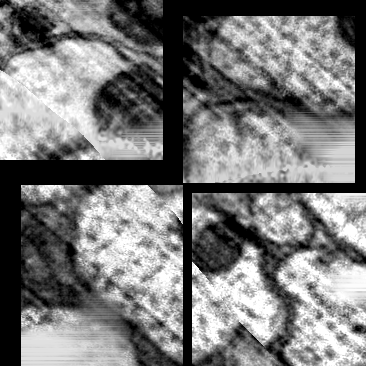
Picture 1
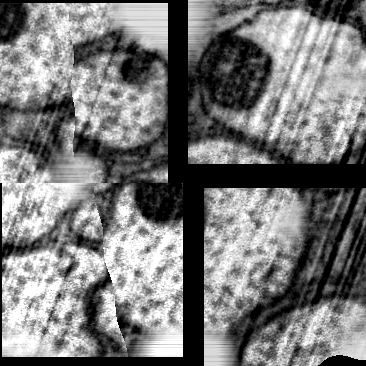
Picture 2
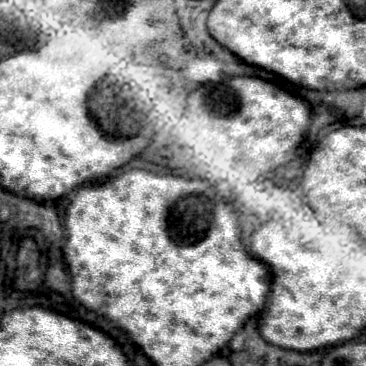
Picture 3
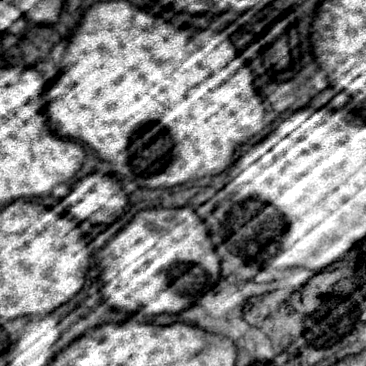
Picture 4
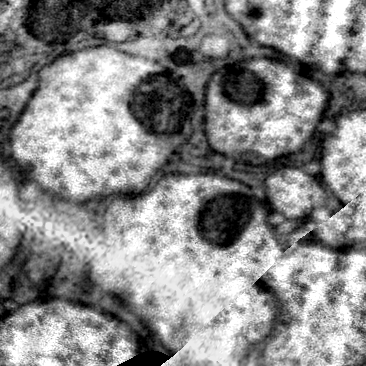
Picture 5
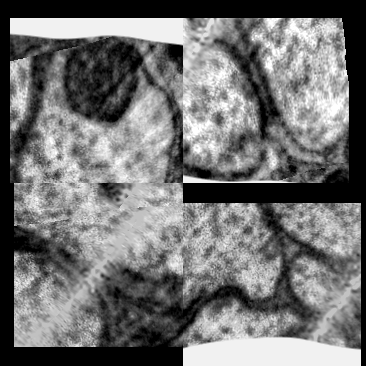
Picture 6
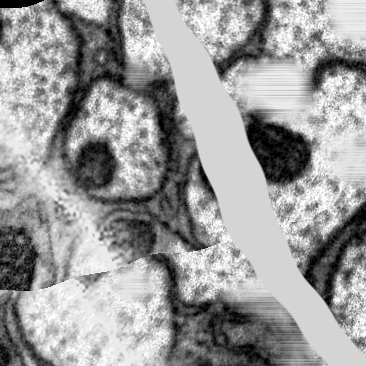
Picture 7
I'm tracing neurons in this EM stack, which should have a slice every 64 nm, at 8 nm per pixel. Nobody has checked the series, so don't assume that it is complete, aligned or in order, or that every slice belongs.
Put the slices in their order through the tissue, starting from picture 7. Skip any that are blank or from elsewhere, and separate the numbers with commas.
7, 5, 4, 3, 2, 6, 1

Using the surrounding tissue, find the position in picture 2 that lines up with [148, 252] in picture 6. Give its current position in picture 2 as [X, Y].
[280, 242]

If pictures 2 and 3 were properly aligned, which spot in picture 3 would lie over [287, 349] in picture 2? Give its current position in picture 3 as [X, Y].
[82, 360]

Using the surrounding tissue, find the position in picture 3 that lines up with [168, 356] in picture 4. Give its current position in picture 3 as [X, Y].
[273, 37]

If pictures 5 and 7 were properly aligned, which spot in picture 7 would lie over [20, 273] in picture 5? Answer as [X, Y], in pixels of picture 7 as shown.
[271, 365]

